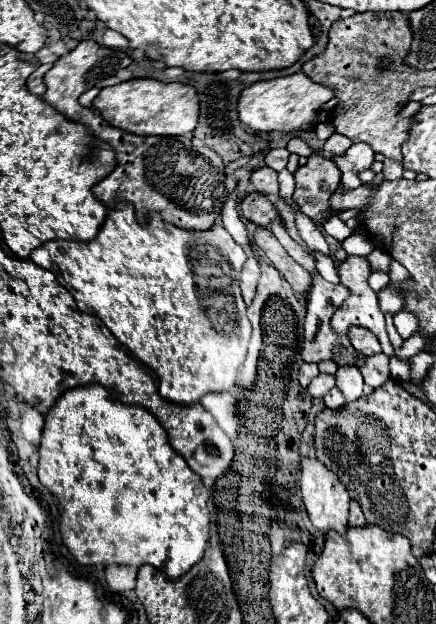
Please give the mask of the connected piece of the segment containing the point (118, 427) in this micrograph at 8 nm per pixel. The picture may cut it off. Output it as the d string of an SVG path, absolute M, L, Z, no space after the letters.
M91 385L91 387L77 387L77 389L69 389L65 391L65 395L61 395L61 399L57 399L57 403L49 409L49 413L45 415L45 427L43 427L43 437L41 437L41 445L39 445L39 481L57 497L59 505L61 505L61 537L65 547L71 551L71 555L81 563L81 565L153 565L155 569L161 569L163 573L167 573L171 579L181 577L183 573L187 573L201 557L203 551L207 547L207 539L209 539L209 509L207 509L207 499L209 499L209 491L205 489L205 485L201 483L201 477L185 463L185 459L181 455L177 455L173 451L173 447L169 445L167 433L165 429L159 425L159 421L155 419L153 413L149 413L143 407L137 405L123 405L115 399L111 399L109 391L105 391L105 387L101 385Z

